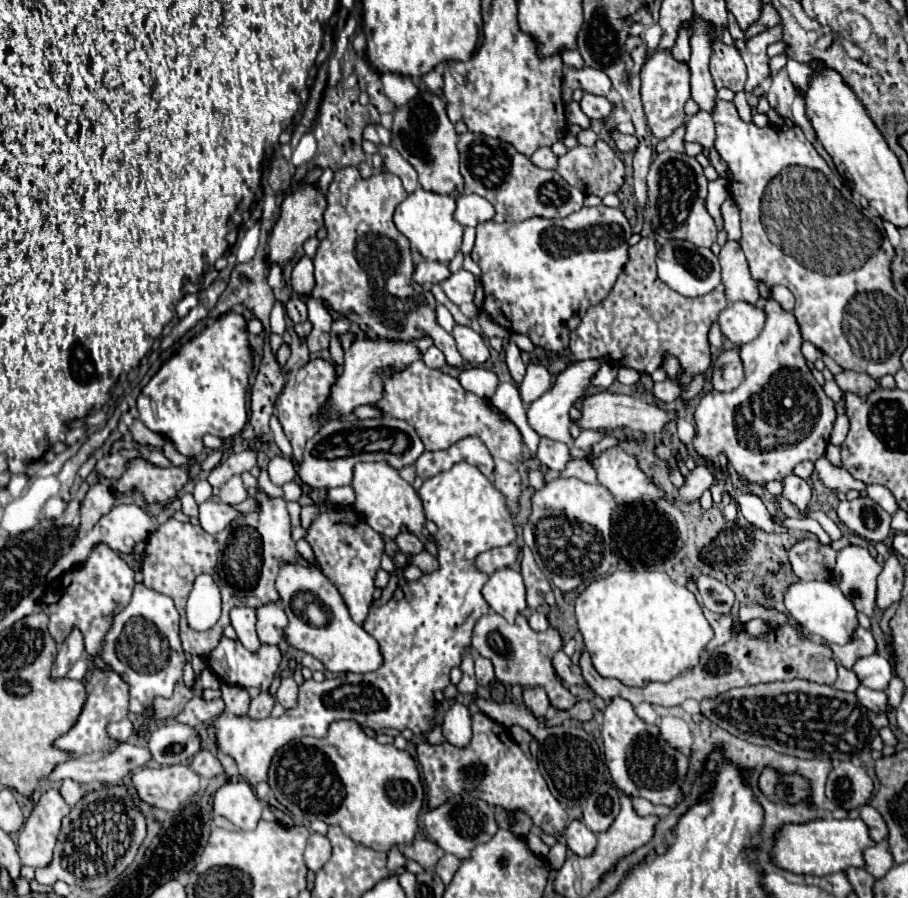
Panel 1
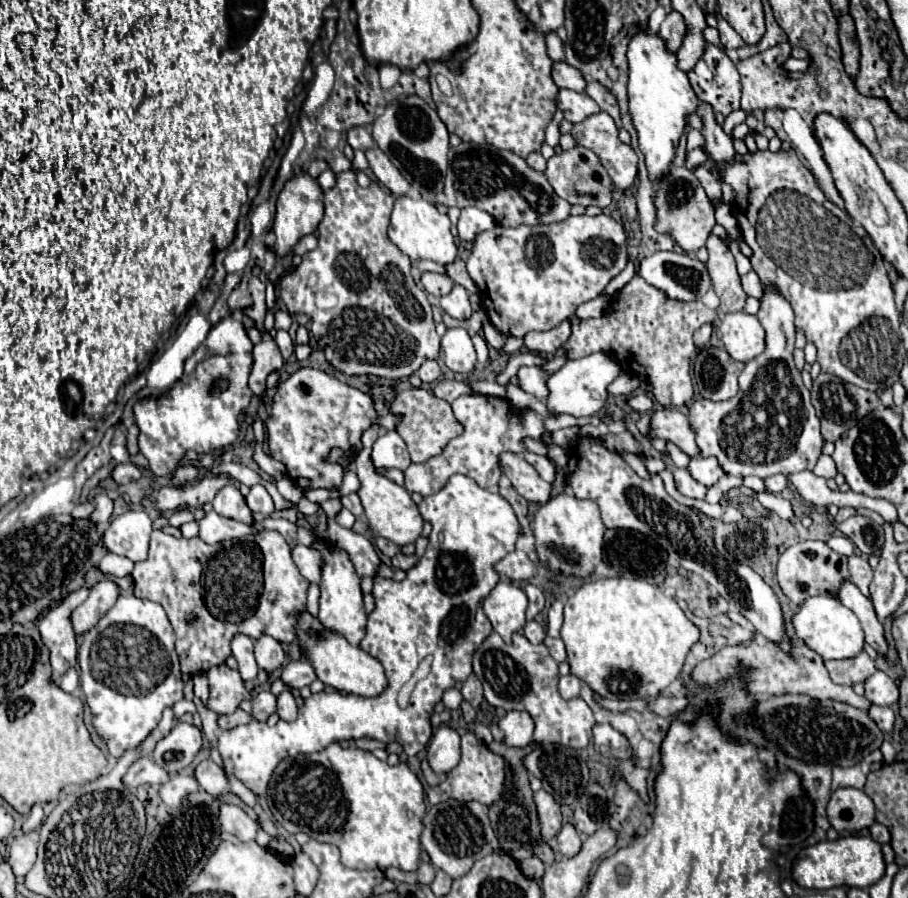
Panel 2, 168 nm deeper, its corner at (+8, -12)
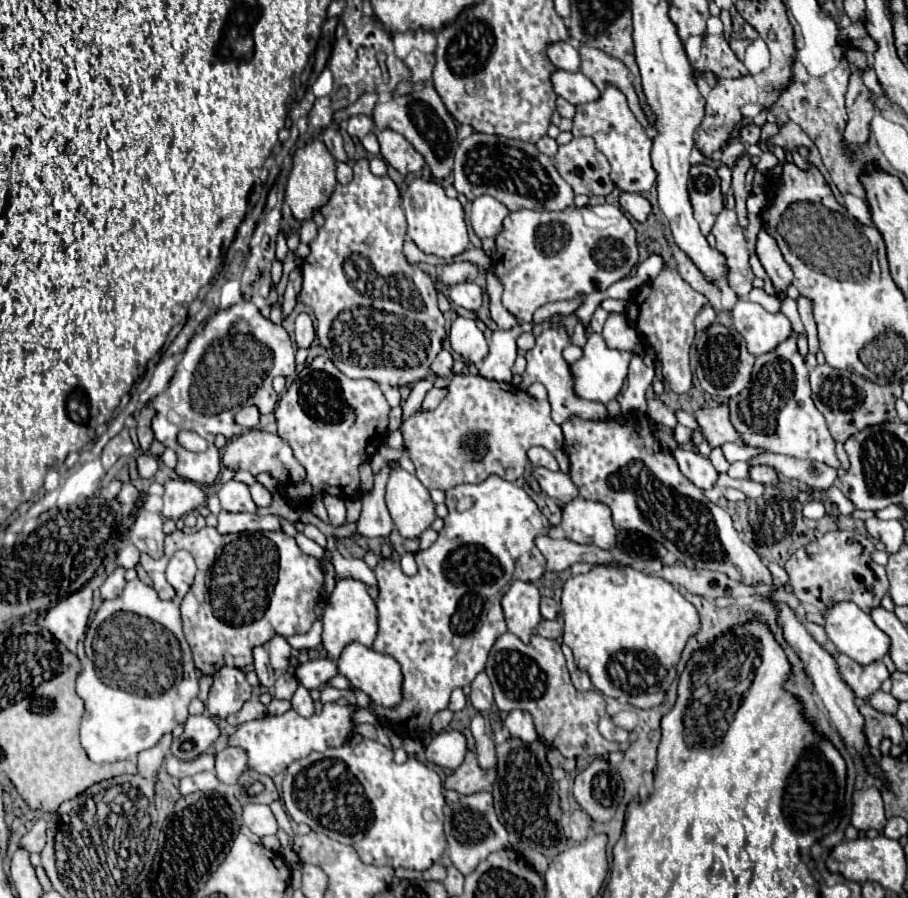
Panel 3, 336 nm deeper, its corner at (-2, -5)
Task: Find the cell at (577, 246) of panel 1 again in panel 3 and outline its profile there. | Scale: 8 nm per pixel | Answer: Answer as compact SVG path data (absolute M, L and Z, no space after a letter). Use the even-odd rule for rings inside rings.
M597 205L597 207L567 207L565 211L513 211L503 221L503 231L495 237L495 271L505 287L503 305L519 321L531 321L533 313L553 301L571 299L577 293L589 295L595 289L607 289L619 279L625 279L637 265L639 253L635 243L635 229L617 205Z

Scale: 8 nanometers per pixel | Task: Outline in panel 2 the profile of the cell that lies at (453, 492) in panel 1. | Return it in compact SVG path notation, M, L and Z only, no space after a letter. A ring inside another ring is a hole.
M463 474L451 476L439 492L425 496L419 504L419 512L433 526L427 552L419 564L407 572L403 582L379 576L373 578L375 610L369 614L367 634L359 644L383 664L387 688L373 698L345 692L311 694L299 708L299 716L293 722L279 720L273 728L269 728L265 722L253 720L245 726L221 732L217 750L225 768L233 772L253 794L265 794L267 782L283 758L297 756L301 752L319 752L333 740L373 738L383 744L399 742L407 756L419 754L433 734L429 718L435 704L441 700L443 690L451 688L459 680L463 682L465 676L471 674L471 656L479 646L473 632L475 614L493 584L499 582L493 564L515 550L519 522L505 498L481 488L475 480ZM427 652L433 652L431 672L415 684L409 704L401 708L397 694L401 686L409 682L409 676Z

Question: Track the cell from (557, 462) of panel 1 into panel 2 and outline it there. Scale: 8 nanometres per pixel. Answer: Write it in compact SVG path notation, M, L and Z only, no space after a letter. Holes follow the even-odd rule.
M525 452L525 460L539 472L539 476L545 480L545 482L553 482L555 480L555 466L553 462L547 458L547 456L539 456L539 454L531 454L531 452Z

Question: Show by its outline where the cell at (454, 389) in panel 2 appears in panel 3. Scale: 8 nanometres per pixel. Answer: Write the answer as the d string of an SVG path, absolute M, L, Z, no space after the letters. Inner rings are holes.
M431 389L425 399L423 399L423 409L435 409L435 405L439 405L439 401L445 397L445 389Z

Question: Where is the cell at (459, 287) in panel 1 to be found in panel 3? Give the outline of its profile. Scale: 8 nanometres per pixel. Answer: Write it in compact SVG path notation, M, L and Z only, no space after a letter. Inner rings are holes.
M459 283L459 285L451 287L449 299L457 307L463 307L463 309L469 309L469 311L477 311L481 307L483 293L481 293L481 287L477 283Z

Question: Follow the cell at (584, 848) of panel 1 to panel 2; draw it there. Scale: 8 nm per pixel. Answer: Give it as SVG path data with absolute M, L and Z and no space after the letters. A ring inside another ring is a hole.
M565 824L561 828L561 832L557 834L557 842L559 842L559 852L567 858L573 858L583 844L583 838L575 832L575 828L571 824Z

